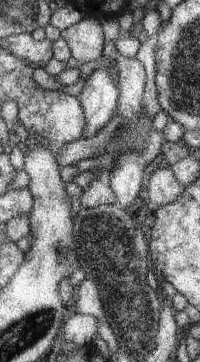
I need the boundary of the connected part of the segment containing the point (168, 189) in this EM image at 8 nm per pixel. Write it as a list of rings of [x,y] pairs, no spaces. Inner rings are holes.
[[[162,164],[149,179],[147,185],[149,199],[158,206],[177,201],[184,192],[184,185],[177,181],[169,165]]]

